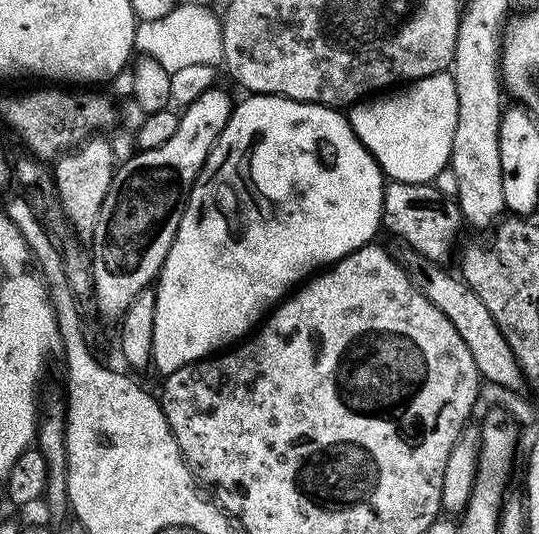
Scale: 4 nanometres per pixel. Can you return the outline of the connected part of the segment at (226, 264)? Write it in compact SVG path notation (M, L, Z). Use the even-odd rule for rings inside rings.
M249 94L246 100L234 107L227 126L223 126L223 134L215 142L209 152L189 200L185 203L185 213L179 222L179 230L175 234L175 242L171 242L171 250L167 254L165 264L161 267L161 275L155 281L157 301L155 302L154 344L152 367L158 368L161 374L179 370L183 366L193 364L196 360L204 360L244 341L262 323L263 317L278 302L286 299L302 282L310 279L318 270L342 260L347 254L359 250L370 243L382 227L381 211L387 177L377 164L377 159L359 142L355 130L349 124L349 117L344 111L329 108L325 104L308 104L298 100L288 100L286 96L262 96Z

